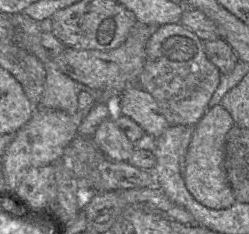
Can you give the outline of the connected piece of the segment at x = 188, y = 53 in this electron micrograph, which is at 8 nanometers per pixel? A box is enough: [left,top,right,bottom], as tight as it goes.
[138,23,222,126]

